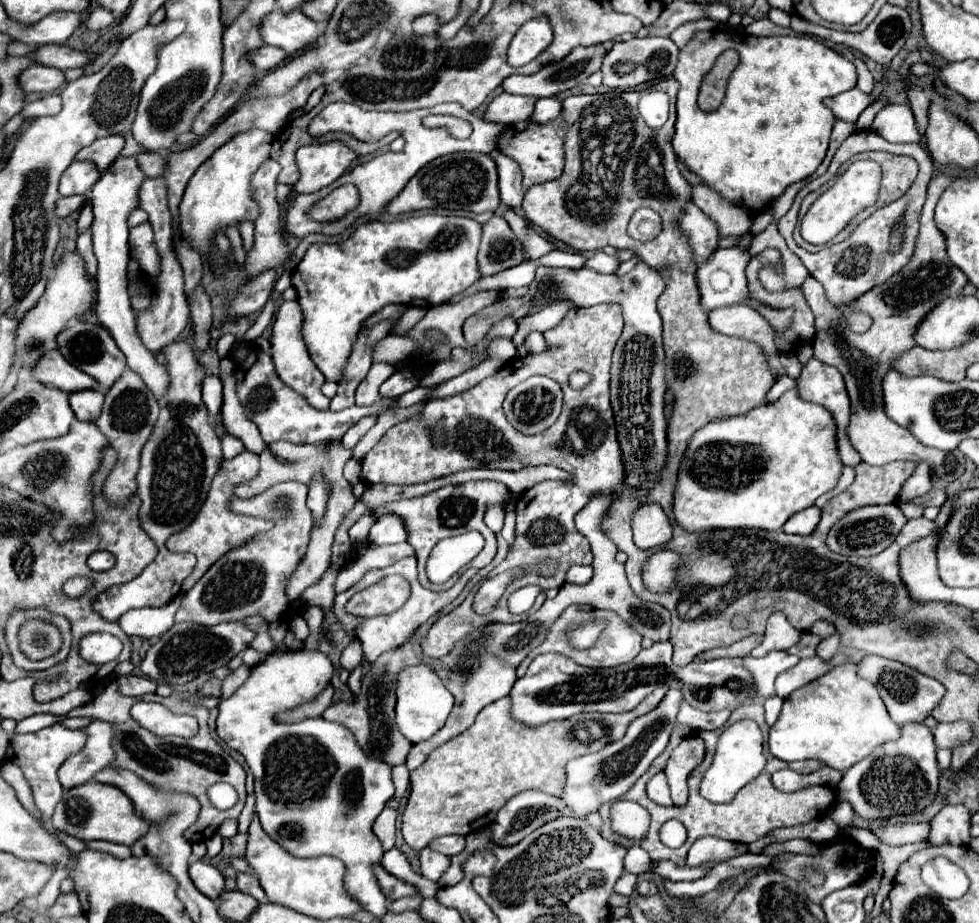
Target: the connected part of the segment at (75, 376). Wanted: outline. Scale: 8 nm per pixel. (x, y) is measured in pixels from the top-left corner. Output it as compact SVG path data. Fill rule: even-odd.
M52 350L38 360L38 364L32 370L32 376L38 382L56 386L58 390L62 390L66 394L98 388L98 382L92 376L88 376L82 370L78 370L76 366L72 366L58 350Z

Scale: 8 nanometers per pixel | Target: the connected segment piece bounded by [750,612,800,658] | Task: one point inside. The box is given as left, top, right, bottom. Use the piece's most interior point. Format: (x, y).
(780, 634)

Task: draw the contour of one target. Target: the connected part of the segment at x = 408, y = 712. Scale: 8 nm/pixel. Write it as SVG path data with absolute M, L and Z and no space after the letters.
M426 664L410 666L400 672L398 682L396 682L396 694L398 694L398 704L396 704L396 724L400 726L400 732L412 742L418 744L420 740L432 738L446 722L454 698L442 684L440 676Z

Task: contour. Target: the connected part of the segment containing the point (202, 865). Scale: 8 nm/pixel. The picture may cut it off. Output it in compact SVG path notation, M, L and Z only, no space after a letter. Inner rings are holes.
M202 860L192 862L190 876L192 876L192 882L196 884L196 888L204 896L208 896L212 900L218 900L220 898L220 894L224 890L224 876L210 862L202 862Z

